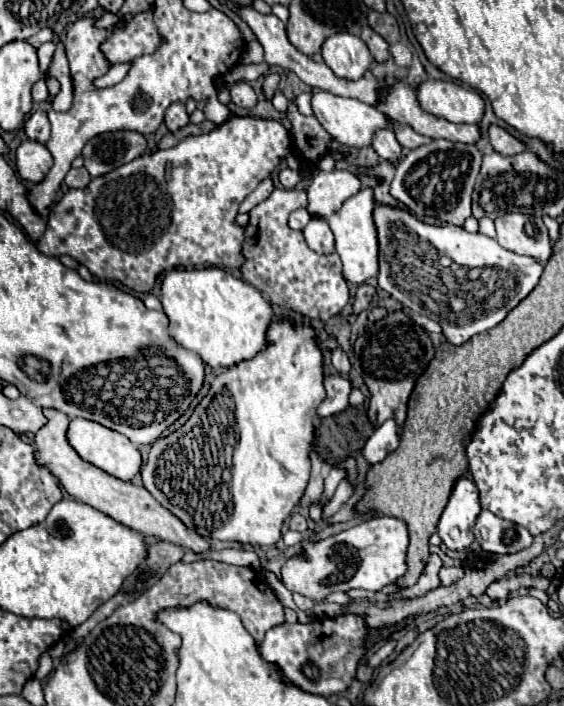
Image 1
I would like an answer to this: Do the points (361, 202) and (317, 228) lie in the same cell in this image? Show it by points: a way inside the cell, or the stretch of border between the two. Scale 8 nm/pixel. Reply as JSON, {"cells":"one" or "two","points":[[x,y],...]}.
{"cells":"two","points":[[326,219],[326,221],[329,223],[329,228],[331,228],[331,232],[333,232],[334,234],[336,252]]}

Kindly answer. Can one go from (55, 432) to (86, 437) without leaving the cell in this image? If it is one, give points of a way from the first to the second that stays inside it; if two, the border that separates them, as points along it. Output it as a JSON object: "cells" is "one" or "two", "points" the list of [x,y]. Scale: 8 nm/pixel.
{"cells":"two","points":[[70,419],[66,437],[73,450],[83,460],[121,480]]}

